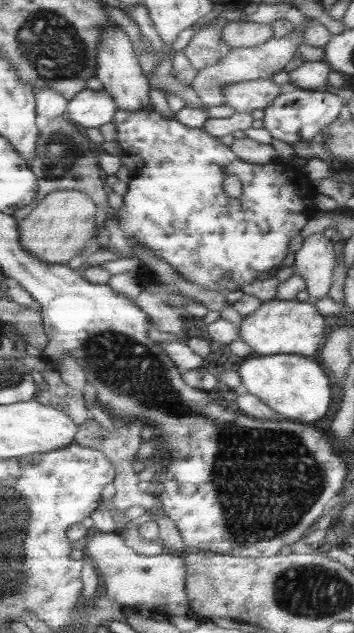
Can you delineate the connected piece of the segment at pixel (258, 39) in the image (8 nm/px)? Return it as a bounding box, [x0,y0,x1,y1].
[221,20,273,49]

